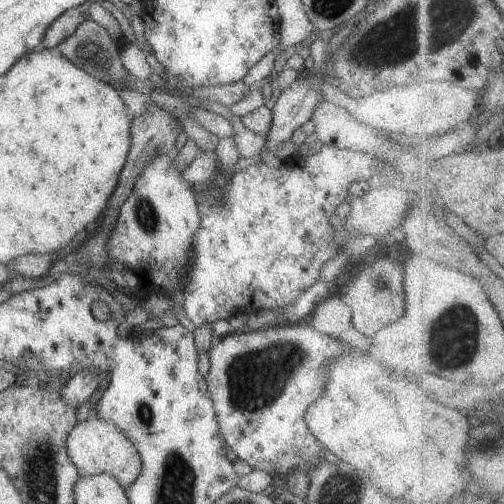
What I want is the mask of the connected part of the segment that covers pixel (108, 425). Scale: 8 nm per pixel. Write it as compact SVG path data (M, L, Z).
M96 416L73 425L66 438L66 451L80 476L107 473L123 488L127 488L140 471L140 456L133 443L112 422Z

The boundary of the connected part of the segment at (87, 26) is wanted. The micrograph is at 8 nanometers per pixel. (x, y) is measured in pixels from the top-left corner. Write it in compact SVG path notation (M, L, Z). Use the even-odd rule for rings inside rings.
M87 18L79 23L79 26L67 37L65 40L56 44L50 51L53 54L61 55L63 58L72 62L77 68L81 70L85 70L87 74L93 74L95 78L103 78L106 83L121 83L124 80L127 72L124 69L124 66L121 64L119 59L119 55L117 50L119 48L119 43L113 41L109 37L109 33L101 27L98 23L95 23L92 18ZM103 48L107 52L107 60L108 63L111 64L109 70L93 70L91 68L91 64L89 64L89 58L91 58L91 54L93 54L93 50L95 53L98 50Z

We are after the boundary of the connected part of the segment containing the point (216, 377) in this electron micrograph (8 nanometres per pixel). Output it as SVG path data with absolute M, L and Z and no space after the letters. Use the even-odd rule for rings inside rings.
M294 320L265 330L229 332L214 341L208 350L210 367L204 379L219 434L236 458L272 477L286 476L289 472L308 475L323 462L323 446L307 432L303 412L323 390L327 360L345 354L347 346Z

